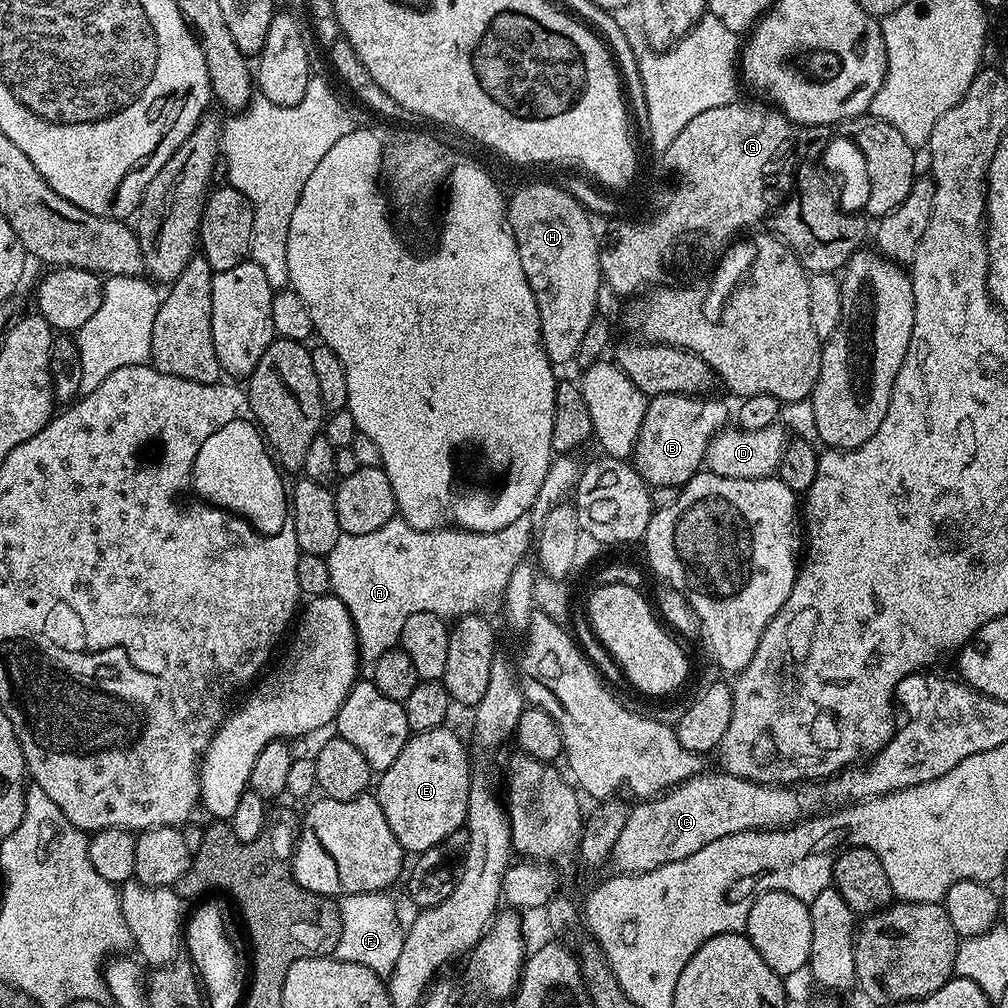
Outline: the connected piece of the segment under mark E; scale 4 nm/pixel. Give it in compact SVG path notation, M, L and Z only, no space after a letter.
M445 726L409 735L402 754L398 754L394 763L379 773L375 781L376 800L405 853L419 854L451 841L451 836L460 832L468 819L474 769L468 765L468 752L459 734L450 728Z

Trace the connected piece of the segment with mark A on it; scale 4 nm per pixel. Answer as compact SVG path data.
M531 515L502 526L493 532L466 532L455 526L418 530L410 522L399 518L386 522L379 530L370 534L342 534L334 542L334 550L327 554L330 566L331 595L339 598L346 606L356 627L356 641L360 643L360 659L372 665L386 650L397 647L402 626L410 614L425 612L438 614L452 622L461 616L479 613L491 600L499 601L514 566L525 563L524 556L534 544L534 525Z

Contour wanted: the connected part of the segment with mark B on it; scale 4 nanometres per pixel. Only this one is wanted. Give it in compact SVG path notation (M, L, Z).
M675 392L665 396L653 396L649 399L646 418L642 418L642 430L638 430L636 449L632 451L630 457L636 472L642 477L645 484L653 489L673 488L673 490L676 490L687 484L690 477L695 476L705 467L704 455L710 446L710 442L730 420L730 408L728 412L727 406L722 401L711 400L712 398L708 394L699 396Z

